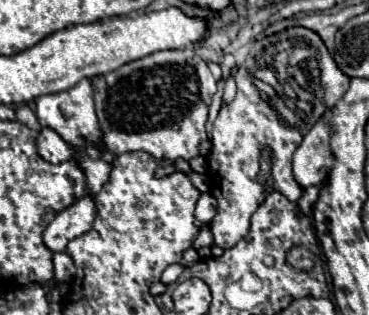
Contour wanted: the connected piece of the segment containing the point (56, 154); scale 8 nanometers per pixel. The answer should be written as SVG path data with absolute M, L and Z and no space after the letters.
M41 129L37 137L37 151L45 161L53 165L65 163L73 157L73 149L53 129Z

